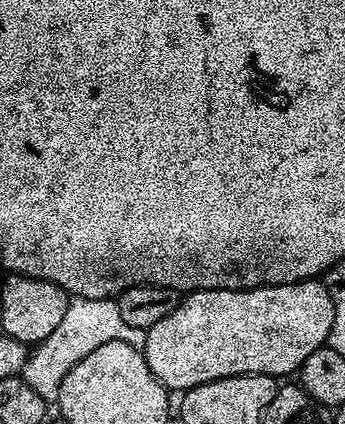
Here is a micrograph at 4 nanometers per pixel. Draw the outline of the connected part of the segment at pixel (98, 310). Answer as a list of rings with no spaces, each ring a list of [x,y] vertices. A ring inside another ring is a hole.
[[[72,297],[65,308],[65,316],[61,316],[61,324],[53,328],[44,342],[38,343],[28,353],[27,363],[23,366],[21,377],[37,396],[41,396],[49,404],[59,401],[61,380],[69,376],[69,368],[81,364],[89,352],[101,348],[101,344],[109,344],[109,340],[121,340],[131,346],[143,347],[147,339],[147,331],[133,328],[121,317],[121,308],[110,298],[76,298]]]

